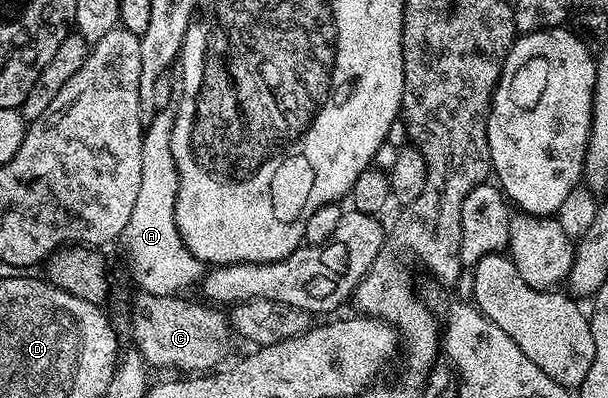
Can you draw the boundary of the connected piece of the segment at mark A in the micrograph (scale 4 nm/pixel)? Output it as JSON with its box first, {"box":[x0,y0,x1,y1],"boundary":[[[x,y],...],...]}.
{"box":[121,105,205,295],"boundary":[[[163,105],[158,108],[153,123],[143,132],[141,145],[141,186],[129,225],[125,225],[121,244],[131,258],[131,275],[140,292],[148,295],[179,295],[186,287],[200,282],[205,274],[205,264],[181,241],[181,233],[175,220],[177,205],[177,165],[173,161],[171,134],[175,120],[175,107]]]}

